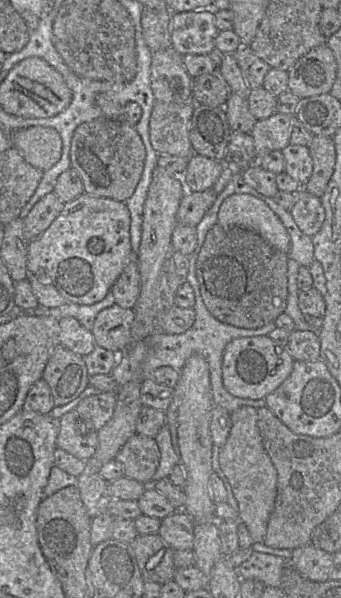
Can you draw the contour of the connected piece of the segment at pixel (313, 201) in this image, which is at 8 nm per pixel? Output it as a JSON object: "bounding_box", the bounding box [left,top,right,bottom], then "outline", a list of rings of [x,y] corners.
{"bounding_box":[289,188,324,237],"outline":[[[302,188],[296,193],[296,200],[289,212],[298,228],[310,237],[320,229],[324,221],[324,208],[320,197]]]}

